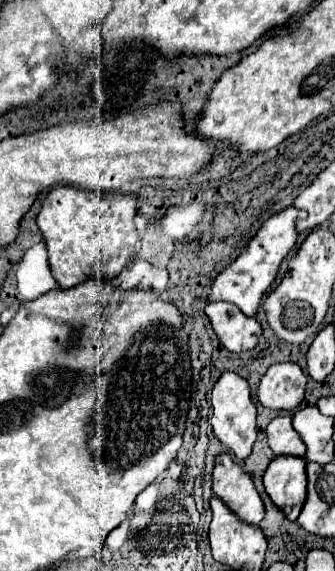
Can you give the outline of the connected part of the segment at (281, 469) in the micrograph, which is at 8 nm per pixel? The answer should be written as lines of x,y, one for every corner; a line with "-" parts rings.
276,456
266,468
262,482
272,498
272,502
286,514
286,518
296,520
302,504
306,500
306,460
296,456

